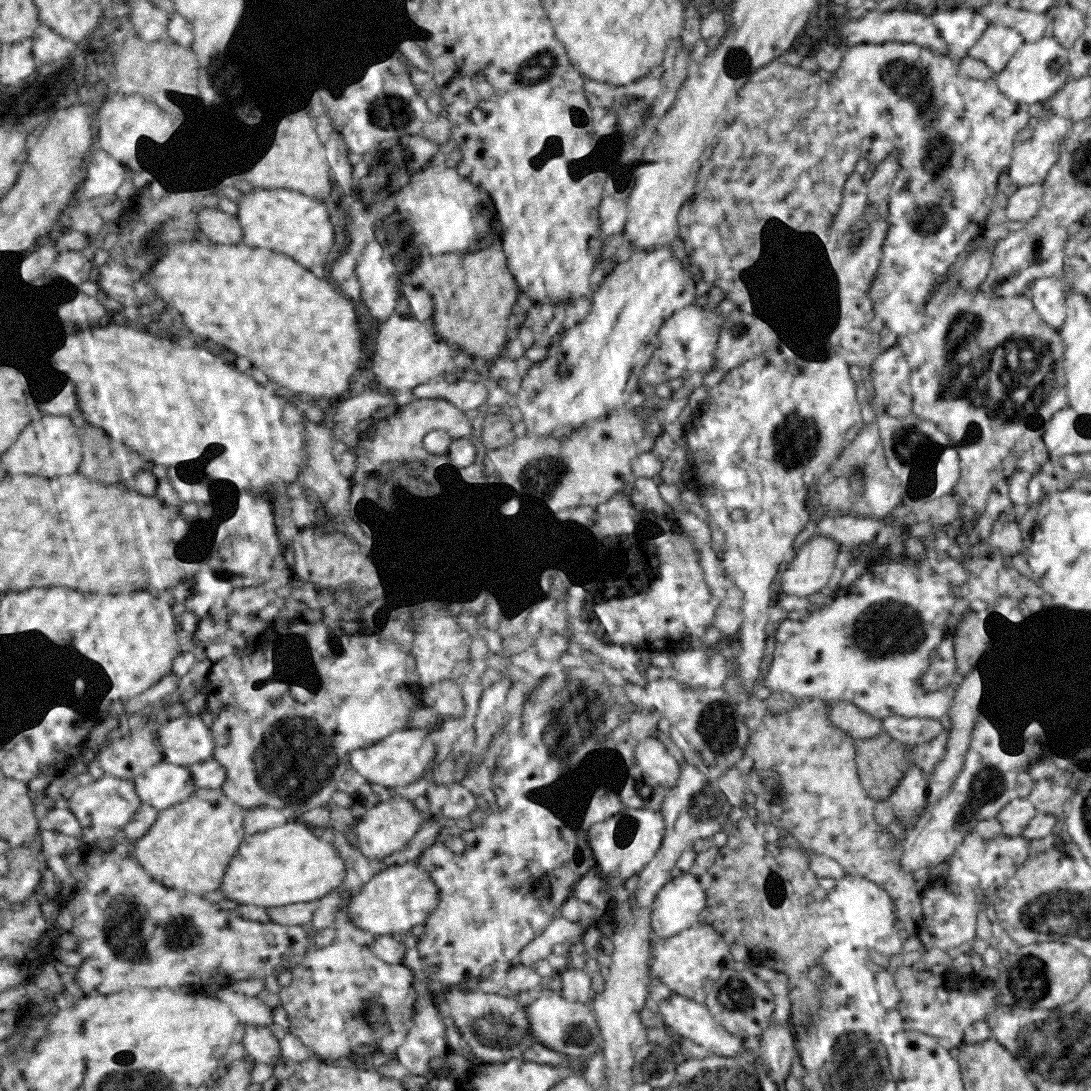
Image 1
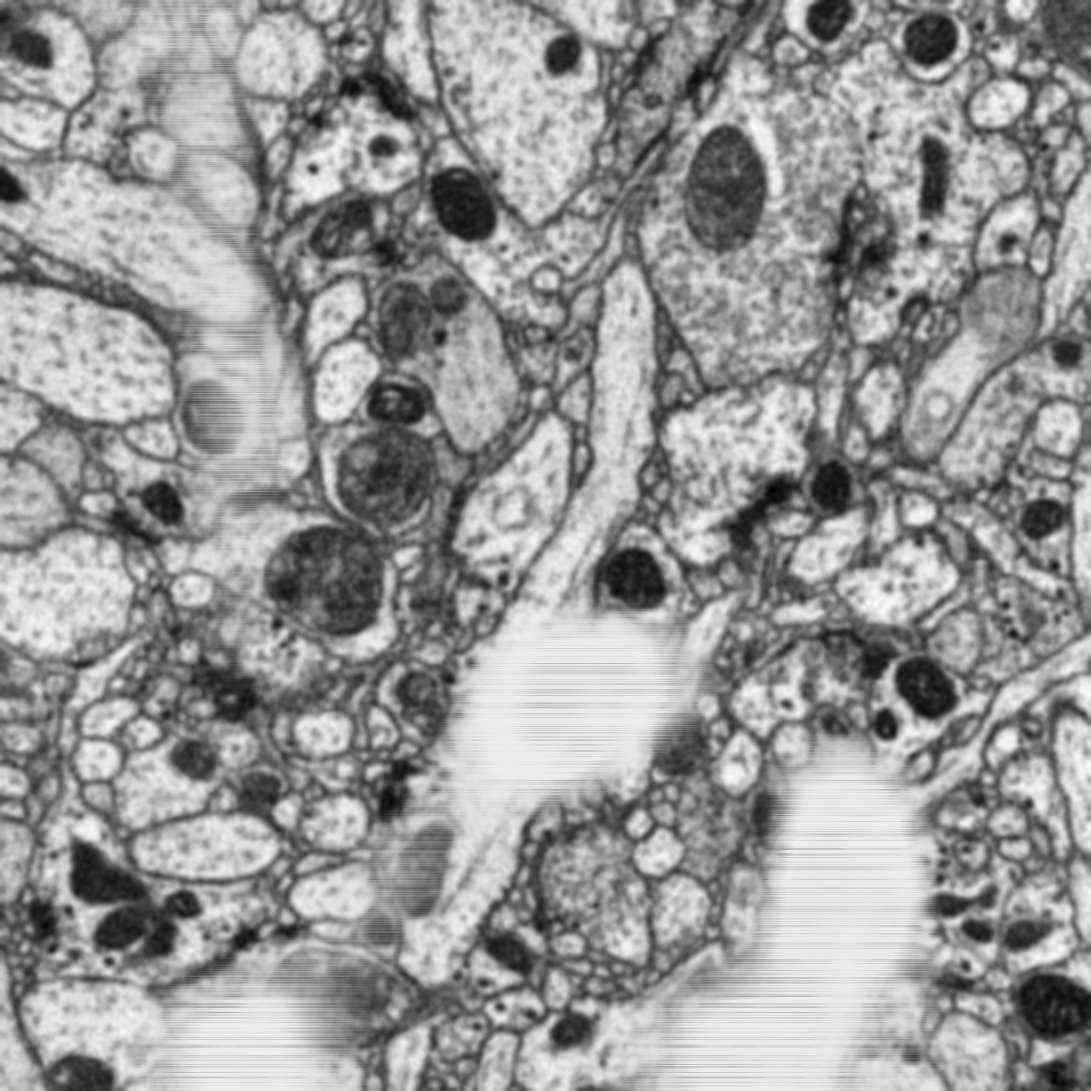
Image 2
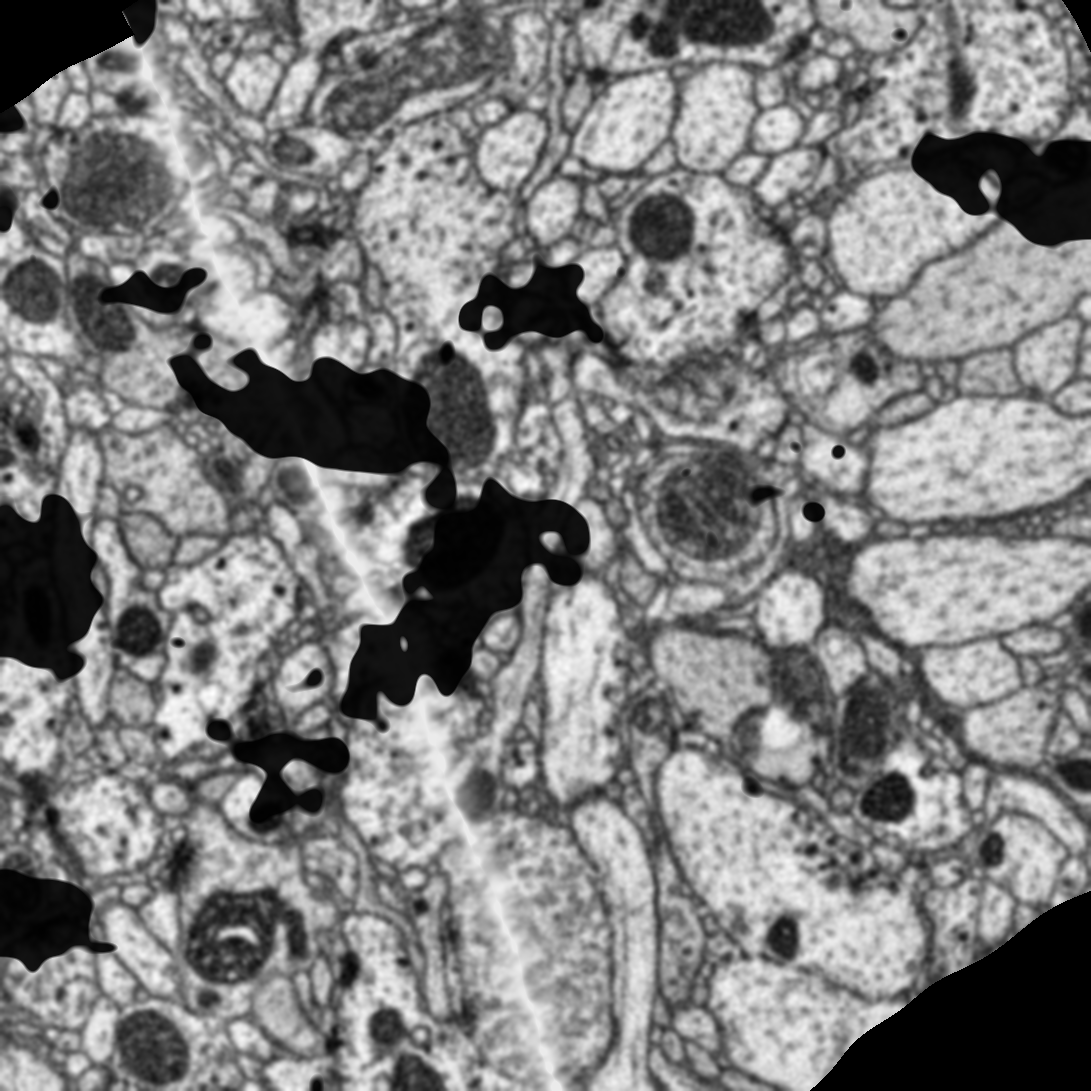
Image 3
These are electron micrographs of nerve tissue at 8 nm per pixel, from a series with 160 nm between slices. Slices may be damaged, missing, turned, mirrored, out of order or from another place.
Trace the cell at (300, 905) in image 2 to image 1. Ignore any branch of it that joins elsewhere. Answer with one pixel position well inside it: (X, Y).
(404, 896)

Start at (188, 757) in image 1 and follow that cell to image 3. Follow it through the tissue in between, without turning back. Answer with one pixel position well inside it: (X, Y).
(789, 173)

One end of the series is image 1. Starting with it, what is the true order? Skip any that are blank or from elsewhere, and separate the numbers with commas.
1, 3, 2

